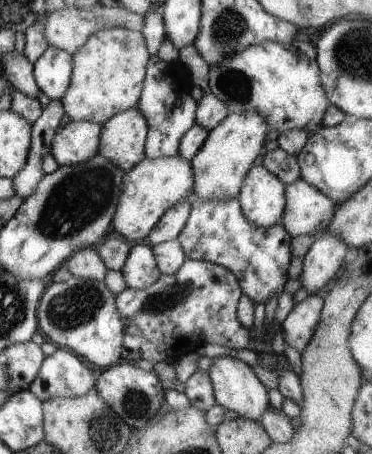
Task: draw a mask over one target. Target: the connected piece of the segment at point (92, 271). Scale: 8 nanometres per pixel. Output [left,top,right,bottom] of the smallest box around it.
[65,247,108,281]

